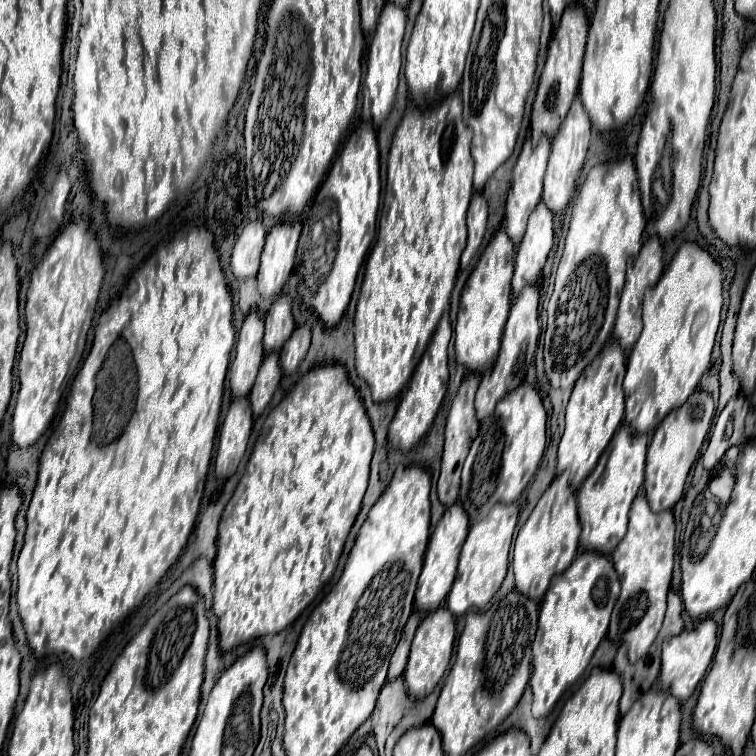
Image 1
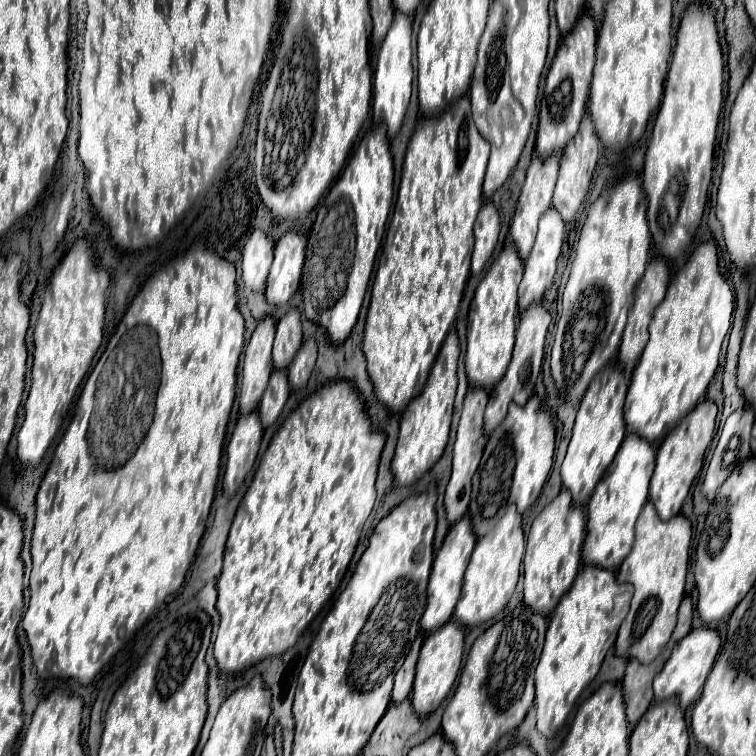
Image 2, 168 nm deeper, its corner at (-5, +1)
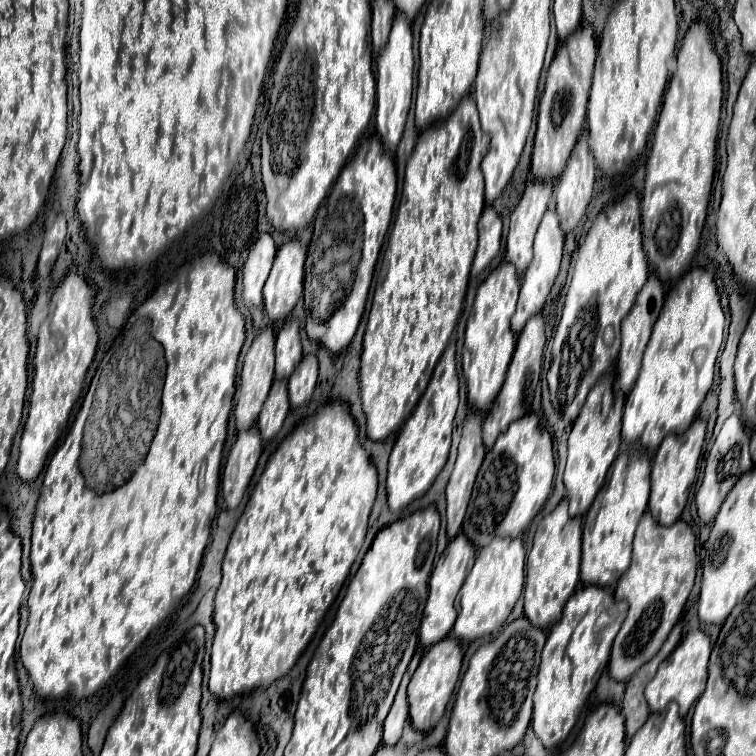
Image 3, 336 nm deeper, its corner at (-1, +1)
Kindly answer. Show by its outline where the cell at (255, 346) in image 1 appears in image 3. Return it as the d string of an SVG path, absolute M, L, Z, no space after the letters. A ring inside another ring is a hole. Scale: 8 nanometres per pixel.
M265 327L255 337L243 361L239 399L233 411L237 429L249 429L257 421L257 415L263 407L263 401L273 381L273 365L275 365L273 349L275 349L275 329Z

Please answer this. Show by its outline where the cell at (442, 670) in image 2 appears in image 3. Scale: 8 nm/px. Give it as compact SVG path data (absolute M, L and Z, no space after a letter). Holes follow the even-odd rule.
M455 637L441 639L439 643L429 647L429 651L423 655L417 671L409 681L409 719L415 729L427 733L443 717L445 707L453 695L455 683L459 679L461 661L463 661L463 649L461 649L461 643L455 641Z

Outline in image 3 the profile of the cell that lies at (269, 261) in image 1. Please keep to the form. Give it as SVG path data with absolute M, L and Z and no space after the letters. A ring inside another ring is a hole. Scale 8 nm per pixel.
M293 239L277 249L263 289L263 307L271 321L285 321L303 295L303 263L307 247Z

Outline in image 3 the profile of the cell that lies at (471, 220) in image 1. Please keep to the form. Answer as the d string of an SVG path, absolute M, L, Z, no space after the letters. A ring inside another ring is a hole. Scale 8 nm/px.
M485 207L483 215L479 219L479 247L473 259L471 277L477 277L491 259L499 253L501 247L501 217L495 213L493 207Z

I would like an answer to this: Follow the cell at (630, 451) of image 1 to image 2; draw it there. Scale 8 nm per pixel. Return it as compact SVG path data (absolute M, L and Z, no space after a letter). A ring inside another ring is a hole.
M629 435L621 443L613 463L597 483L587 505L587 537L583 541L583 563L617 571L635 539L635 521L649 499L649 479L655 467L655 449L649 441Z

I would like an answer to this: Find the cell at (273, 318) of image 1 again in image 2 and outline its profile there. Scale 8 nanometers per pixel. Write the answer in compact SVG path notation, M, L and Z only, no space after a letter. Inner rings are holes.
M291 309L279 323L277 323L277 337L273 345L273 361L275 369L287 369L293 361L295 353L301 345L301 313Z

